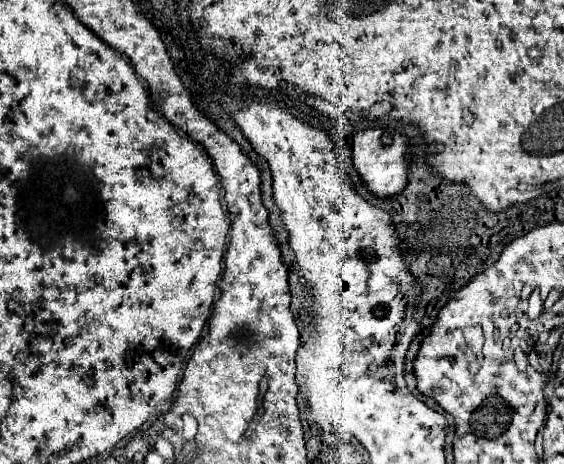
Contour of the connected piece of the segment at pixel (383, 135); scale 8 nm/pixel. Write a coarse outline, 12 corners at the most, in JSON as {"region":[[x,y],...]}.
{"region":[[379,128],[353,136],[351,160],[379,198],[407,184],[407,138]]}

